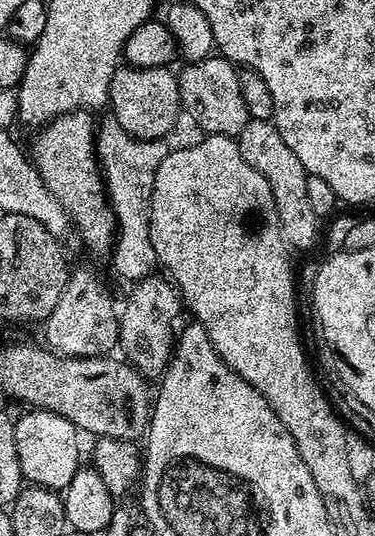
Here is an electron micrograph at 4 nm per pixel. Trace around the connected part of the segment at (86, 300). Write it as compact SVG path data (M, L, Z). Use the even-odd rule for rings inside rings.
M74 269L66 280L64 295L56 303L56 311L44 323L45 344L63 357L100 357L118 345L120 317L106 285L90 269Z

